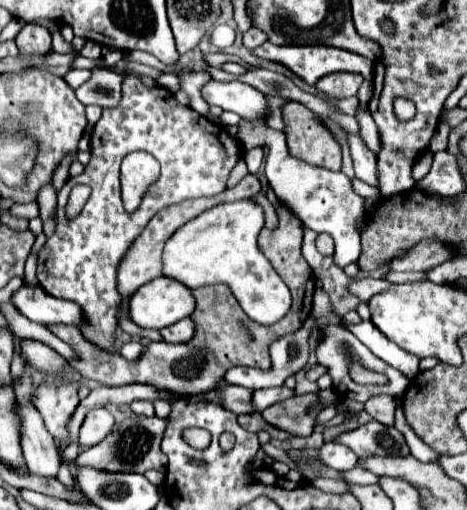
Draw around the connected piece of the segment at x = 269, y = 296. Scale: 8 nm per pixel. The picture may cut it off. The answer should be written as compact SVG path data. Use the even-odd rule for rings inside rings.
M244 198L218 204L198 218L186 222L164 246L164 276L186 286L226 284L232 288L240 308L258 324L274 324L290 310L290 290L274 272L272 264L260 252L256 238L264 228L264 210L260 204Z

